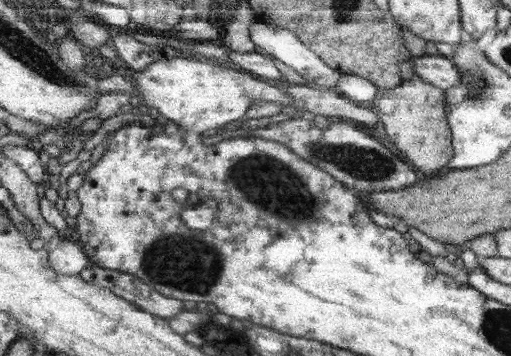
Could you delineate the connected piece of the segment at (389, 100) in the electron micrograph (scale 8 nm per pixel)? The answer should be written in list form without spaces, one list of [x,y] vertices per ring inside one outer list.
[[[414,75],[413,78],[405,80],[398,87],[380,89],[371,103],[381,118],[387,139],[395,144],[395,147],[405,155],[409,164],[425,176],[439,175],[443,168],[448,168],[449,162],[454,158],[452,146],[452,125],[449,125],[448,98],[443,88],[437,88],[422,78]]]

